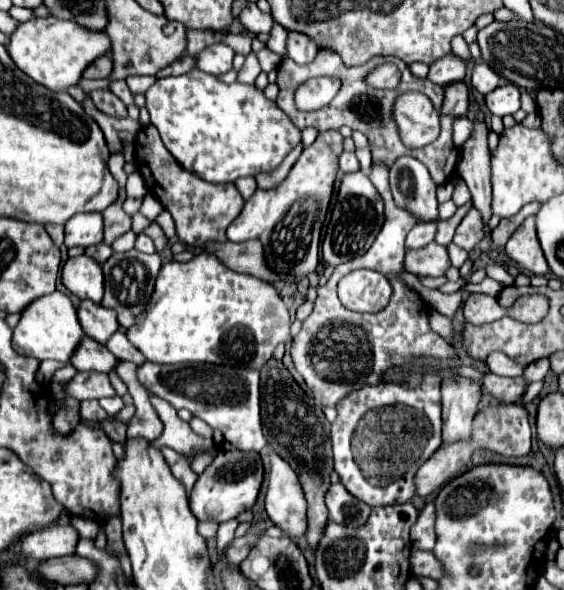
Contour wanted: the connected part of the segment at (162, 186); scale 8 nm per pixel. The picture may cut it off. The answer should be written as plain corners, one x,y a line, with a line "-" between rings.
152,124
140,128
134,138
134,166
142,174
148,192
158,198
172,214
176,236
186,246
204,248
206,242
226,242
226,228
244,208
244,198
234,184
208,184
200,176
180,168
180,164
162,144
160,134
156,128
152,128

